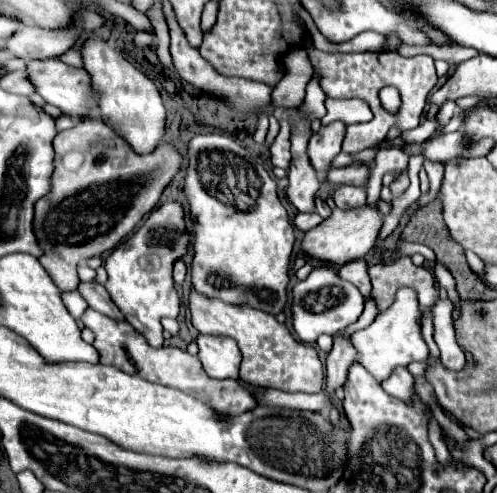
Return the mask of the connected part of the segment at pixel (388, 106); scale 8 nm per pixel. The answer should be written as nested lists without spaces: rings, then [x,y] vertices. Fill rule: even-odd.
[[[391,86],[383,88],[383,90],[379,92],[379,98],[381,98],[385,110],[389,110],[389,112],[397,112],[401,100],[399,100],[399,92],[397,92],[395,88],[391,88]]]

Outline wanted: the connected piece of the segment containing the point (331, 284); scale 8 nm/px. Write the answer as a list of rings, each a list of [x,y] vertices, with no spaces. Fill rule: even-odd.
[[[317,266],[303,282],[297,282],[291,290],[291,324],[301,342],[313,344],[321,334],[333,336],[337,330],[355,322],[361,316],[359,310],[363,312],[363,304],[365,300],[353,284],[341,280],[333,268]]]

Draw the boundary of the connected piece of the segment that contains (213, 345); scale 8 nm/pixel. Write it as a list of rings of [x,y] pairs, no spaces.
[[[199,334],[195,342],[199,346],[199,360],[201,360],[207,376],[235,378],[239,374],[241,352],[233,338]]]

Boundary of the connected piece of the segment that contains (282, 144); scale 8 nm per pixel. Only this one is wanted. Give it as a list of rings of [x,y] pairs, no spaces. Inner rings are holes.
[[[281,120],[279,124],[281,124],[281,130],[279,130],[275,142],[271,144],[271,162],[273,162],[273,166],[279,166],[279,168],[287,170],[289,168],[289,160],[291,160],[291,154],[289,154],[291,126],[289,126],[287,120]]]

